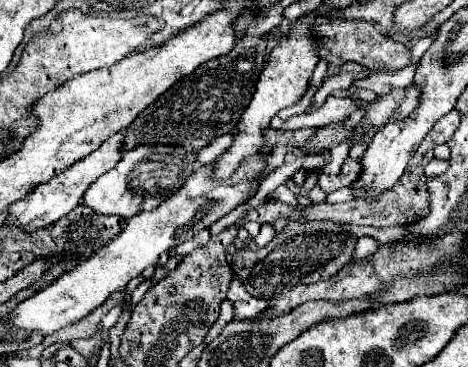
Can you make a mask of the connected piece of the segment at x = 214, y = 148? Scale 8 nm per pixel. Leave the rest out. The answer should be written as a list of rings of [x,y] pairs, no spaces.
[[[227,133],[214,139],[212,143],[197,152],[198,161],[203,165],[212,164],[230,147],[234,137],[234,133]]]

